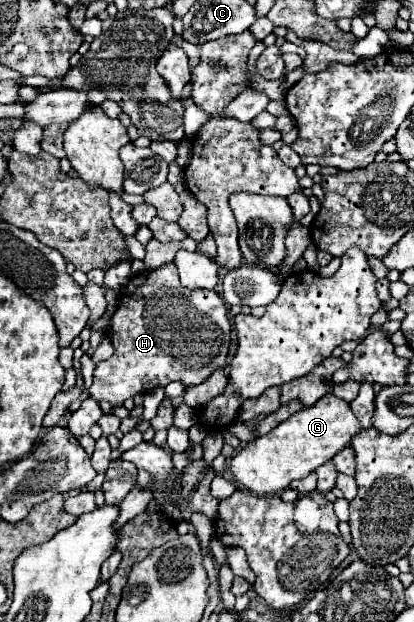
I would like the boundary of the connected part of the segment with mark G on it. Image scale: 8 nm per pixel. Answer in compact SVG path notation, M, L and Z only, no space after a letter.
M332 393L320 397L312 407L304 407L274 427L268 435L256 437L228 461L232 479L254 495L278 495L294 479L302 479L322 463L330 461L362 429L350 405Z

